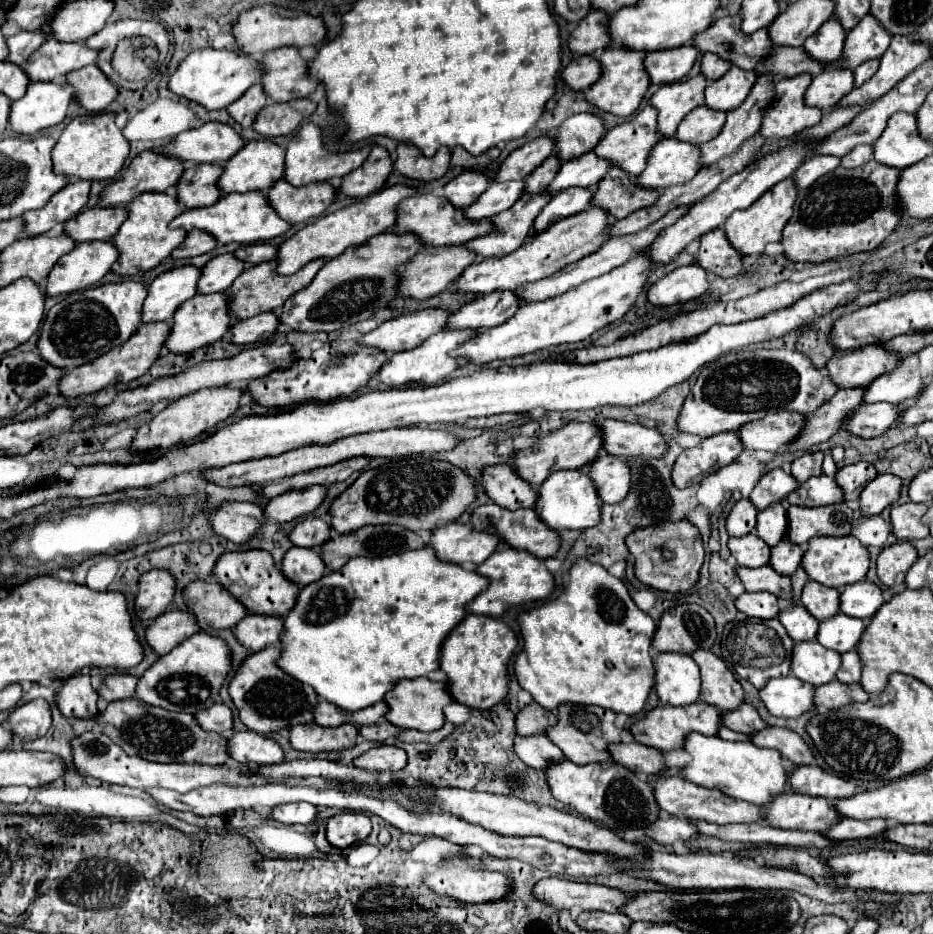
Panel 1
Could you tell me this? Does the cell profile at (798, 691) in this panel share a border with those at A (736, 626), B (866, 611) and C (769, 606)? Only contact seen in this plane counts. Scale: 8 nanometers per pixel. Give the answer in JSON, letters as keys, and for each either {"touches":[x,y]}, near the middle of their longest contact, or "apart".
{"A":{"touches":[773,677]},"B":"apart","C":"apart"}

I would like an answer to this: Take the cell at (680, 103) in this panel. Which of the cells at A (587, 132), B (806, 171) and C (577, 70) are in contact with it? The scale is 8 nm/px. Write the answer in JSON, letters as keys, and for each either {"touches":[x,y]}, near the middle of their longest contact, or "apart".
{"A":"apart","B":"apart","C":"apart"}

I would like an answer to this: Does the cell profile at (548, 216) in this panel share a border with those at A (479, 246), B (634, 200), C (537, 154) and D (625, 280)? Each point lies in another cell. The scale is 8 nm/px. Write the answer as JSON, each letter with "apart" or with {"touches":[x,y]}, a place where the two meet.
{"A":{"touches":[543,207]},"B":{"touches":[593,195]},"C":"apart","D":"apart"}

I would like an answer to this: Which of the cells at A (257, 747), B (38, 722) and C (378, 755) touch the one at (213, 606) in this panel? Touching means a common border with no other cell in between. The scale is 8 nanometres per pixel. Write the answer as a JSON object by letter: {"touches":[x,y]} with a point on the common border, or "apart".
{"A":"apart","B":"apart","C":"apart"}

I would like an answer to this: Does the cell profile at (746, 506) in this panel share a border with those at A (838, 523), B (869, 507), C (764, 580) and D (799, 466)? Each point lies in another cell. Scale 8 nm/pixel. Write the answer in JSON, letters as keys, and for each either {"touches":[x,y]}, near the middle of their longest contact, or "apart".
{"A":"apart","B":"apart","C":"apart","D":"apart"}

